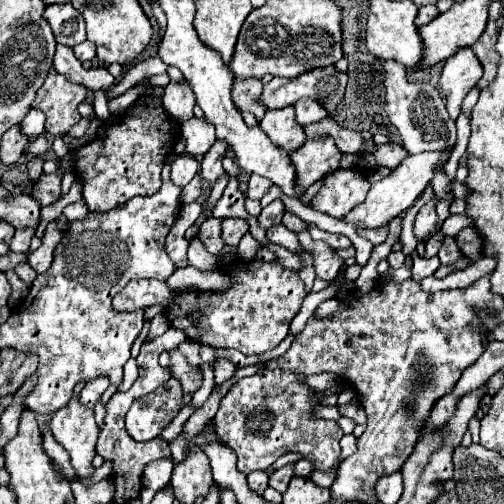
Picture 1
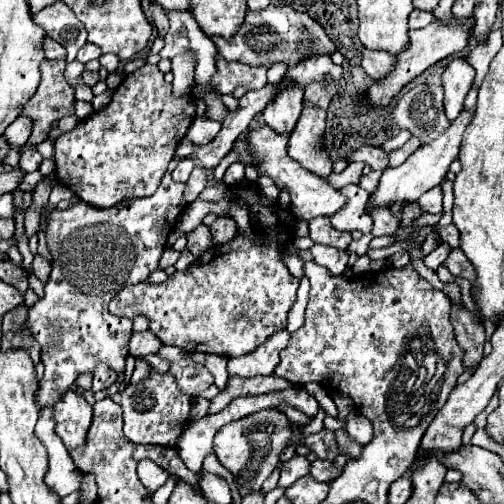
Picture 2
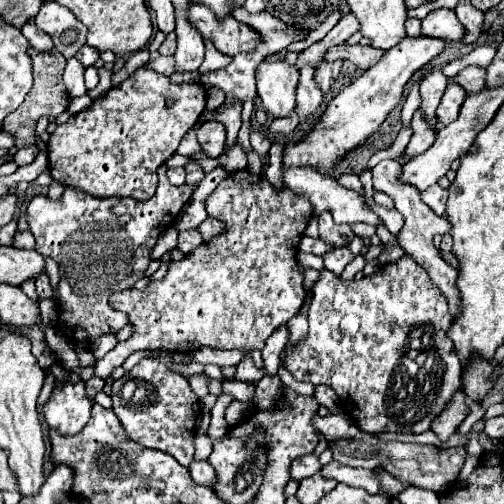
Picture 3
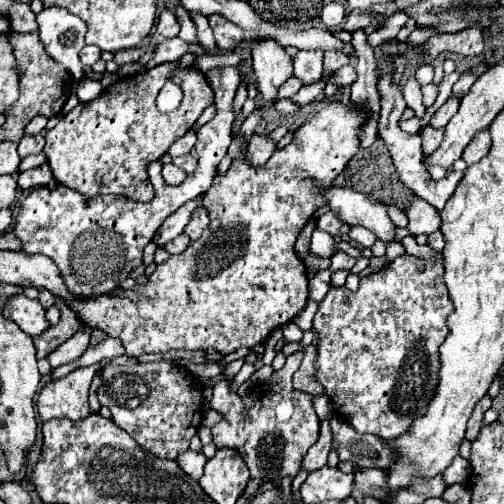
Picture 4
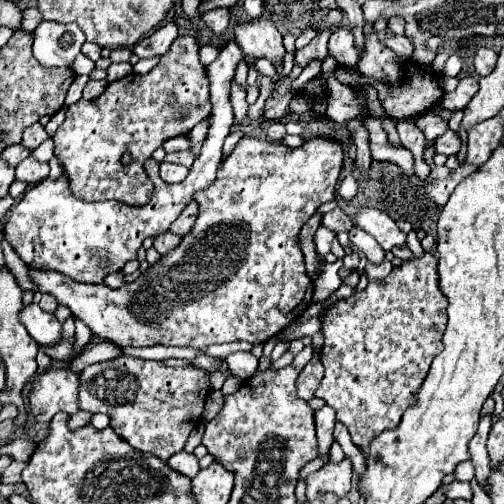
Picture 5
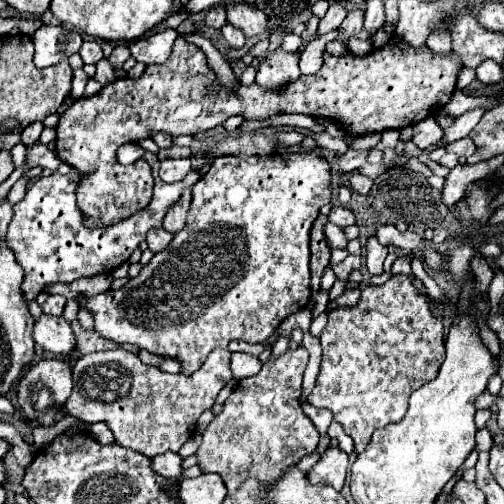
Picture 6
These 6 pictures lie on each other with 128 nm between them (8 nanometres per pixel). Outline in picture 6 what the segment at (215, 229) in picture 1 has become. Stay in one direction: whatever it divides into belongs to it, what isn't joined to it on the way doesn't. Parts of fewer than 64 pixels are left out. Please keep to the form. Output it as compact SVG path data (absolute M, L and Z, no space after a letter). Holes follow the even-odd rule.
M158 228L158 230L150 230L150 232L146 234L146 242L148 242L148 248L150 248L152 252L160 252L160 250L168 248L168 244L172 242L172 236L174 236L174 234L166 232L164 228Z

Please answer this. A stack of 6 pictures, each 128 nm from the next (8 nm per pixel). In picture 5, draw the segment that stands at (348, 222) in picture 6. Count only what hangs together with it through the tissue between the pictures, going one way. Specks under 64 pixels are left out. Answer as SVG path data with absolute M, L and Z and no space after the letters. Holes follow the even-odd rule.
M334 208L332 212L322 216L322 226L326 226L332 232L348 232L352 228L352 220L348 214L344 214L340 208Z

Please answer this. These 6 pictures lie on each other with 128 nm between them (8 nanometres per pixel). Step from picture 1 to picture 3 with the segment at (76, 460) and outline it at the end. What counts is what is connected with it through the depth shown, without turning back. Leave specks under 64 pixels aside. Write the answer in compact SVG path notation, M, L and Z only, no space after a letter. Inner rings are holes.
M80 380L76 384L68 382L62 390L52 392L42 414L52 430L62 432L66 436L66 434L78 434L86 426L90 410L92 400L88 400L84 392L84 382Z

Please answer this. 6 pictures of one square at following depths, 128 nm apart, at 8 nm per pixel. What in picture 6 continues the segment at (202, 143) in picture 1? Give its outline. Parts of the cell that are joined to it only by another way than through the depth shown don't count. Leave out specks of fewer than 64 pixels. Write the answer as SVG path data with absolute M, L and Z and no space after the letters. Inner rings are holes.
M224 24L222 34L226 42L230 44L230 48L244 48L244 34L238 28L234 28L232 24ZM144 152L142 158L146 158L146 162L152 166L152 172L154 172L154 182L156 182L154 196L152 196L150 204L144 210L140 210L132 218L124 218L118 224L112 224L108 228L88 228L86 224L82 224L82 212L76 206L76 194L74 194L76 184L80 180L80 174L76 170L70 170L64 176L60 172L52 172L50 176L38 178L28 188L26 196L18 204L14 204L14 216L12 216L12 222L8 226L6 244L14 252L18 264L24 270L22 290L24 290L26 300L34 300L42 292L44 286L54 284L54 282L66 282L68 284L68 282L74 282L74 280L80 280L80 278L90 278L90 276L96 276L96 274L108 274L108 272L112 272L116 266L120 266L122 262L126 262L130 258L130 254L146 238L146 232L148 230L162 228L162 220L164 220L168 208L172 208L172 204L176 204L176 200L180 200L180 192L184 188L192 188L202 178L202 174L198 170L192 170L184 180L174 182L174 184L166 184L166 182L160 180L158 174L160 161L157 159L156 154Z

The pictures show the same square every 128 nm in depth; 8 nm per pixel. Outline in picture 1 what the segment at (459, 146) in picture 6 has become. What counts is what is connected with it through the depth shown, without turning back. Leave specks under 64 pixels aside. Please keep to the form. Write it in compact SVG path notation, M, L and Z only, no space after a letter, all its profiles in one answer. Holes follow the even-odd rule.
M388 142L388 144L376 146L376 152L374 152L372 156L374 156L374 160L376 160L380 166L386 166L386 168L392 168L392 170L394 170L394 168L408 156L408 152L406 152L400 144Z

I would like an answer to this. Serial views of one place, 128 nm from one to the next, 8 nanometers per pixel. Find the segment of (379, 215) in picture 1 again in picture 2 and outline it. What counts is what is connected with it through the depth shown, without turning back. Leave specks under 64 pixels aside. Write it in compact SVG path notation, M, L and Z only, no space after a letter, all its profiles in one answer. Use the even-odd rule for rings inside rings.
M462 112L454 122L452 126L440 136L436 138L432 144L426 144L426 146L420 146L412 156L406 158L404 164L396 166L396 168L386 168L376 190L370 194L370 206L372 208L386 208L388 204L398 204L398 206L404 206L404 204L412 204L416 202L426 190L438 186L450 164L458 158L458 152L460 152L460 140L462 140L462 134L464 134L464 128L470 124L472 120L472 112Z

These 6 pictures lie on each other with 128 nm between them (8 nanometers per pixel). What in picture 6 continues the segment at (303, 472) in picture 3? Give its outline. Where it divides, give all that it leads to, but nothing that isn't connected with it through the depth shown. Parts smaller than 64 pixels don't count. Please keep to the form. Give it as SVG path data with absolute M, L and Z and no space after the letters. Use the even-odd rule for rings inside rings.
M304 404L302 410L306 412L306 416L314 422L316 430L324 436L328 432L328 426L332 424L332 412L328 412L326 408L316 408L312 404Z

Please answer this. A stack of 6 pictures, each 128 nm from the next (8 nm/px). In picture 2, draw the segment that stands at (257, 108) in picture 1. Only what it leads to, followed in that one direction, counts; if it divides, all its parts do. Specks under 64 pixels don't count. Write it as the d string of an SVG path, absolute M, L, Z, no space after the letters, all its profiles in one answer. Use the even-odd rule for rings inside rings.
M218 56L218 74L214 78L214 86L222 94L232 94L238 86L244 90L256 90L266 84L266 66L248 66L238 62L226 62Z

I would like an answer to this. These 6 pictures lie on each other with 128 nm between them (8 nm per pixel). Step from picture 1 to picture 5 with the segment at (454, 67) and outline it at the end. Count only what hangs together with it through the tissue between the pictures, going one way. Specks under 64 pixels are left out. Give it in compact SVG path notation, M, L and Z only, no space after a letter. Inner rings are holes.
M424 114L418 118L416 126L424 132L424 136L428 140L434 140L438 138L440 134L444 134L448 130L448 122L442 118L442 116L436 116L436 114Z

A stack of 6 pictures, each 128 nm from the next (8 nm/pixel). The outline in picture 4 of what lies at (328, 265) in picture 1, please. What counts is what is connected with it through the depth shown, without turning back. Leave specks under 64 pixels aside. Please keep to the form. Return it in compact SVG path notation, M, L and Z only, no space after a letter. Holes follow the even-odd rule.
M336 252L330 256L330 270L350 270L356 264L356 258L350 258L346 252Z

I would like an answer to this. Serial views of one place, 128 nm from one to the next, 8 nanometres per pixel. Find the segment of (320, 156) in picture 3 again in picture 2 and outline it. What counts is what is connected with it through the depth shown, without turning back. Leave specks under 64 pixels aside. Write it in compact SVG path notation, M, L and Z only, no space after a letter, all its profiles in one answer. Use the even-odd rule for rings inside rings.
M452 14L452 16L444 18L444 20L432 20L426 28L410 30L408 32L410 44L408 44L408 48L402 54L398 54L396 70L388 78L384 78L380 82L374 82L368 88L368 100L374 106L386 106L402 90L402 86L406 86L410 80L414 80L416 76L420 76L426 68L430 68L432 64L436 64L438 60L442 60L446 56L452 56L452 54L462 52L468 46L472 28L474 28L474 16L470 16L470 20L460 20L458 16Z

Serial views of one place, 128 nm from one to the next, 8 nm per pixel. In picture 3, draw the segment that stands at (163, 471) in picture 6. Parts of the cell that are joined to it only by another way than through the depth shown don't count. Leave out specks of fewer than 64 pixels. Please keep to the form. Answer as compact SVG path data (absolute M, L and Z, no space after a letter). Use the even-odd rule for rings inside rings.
M194 460L190 464L190 474L192 474L192 480L196 480L196 484L200 484L200 486L210 486L212 488L212 484L216 480L216 472L208 462Z

